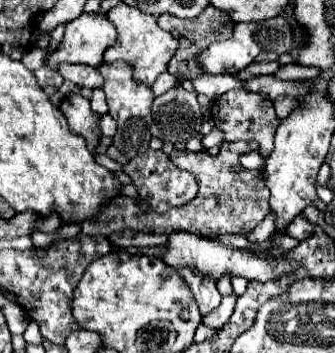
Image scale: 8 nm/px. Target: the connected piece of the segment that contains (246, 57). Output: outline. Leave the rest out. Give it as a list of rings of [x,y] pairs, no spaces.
[[[273,17],[273,19],[265,19],[261,23],[237,23],[233,37],[227,41],[219,41],[213,43],[211,47],[207,47],[207,51],[203,51],[201,55],[201,67],[203,73],[209,75],[235,75],[241,69],[245,69],[247,65],[253,63],[253,59],[263,53],[263,51],[273,51],[277,55],[289,53],[293,45],[293,29],[287,25],[287,21],[283,17]]]

